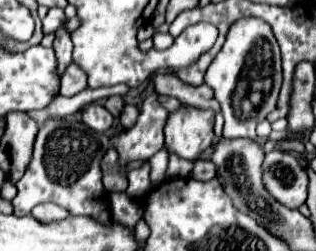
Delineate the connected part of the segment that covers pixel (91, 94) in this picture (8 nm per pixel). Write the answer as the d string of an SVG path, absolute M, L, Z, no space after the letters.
M115 85L115 87L101 87L101 89L83 89L81 93L77 93L73 97L59 95L49 107L45 107L41 111L29 111L29 115L33 119L37 119L39 123L43 123L49 117L65 117L69 113L75 113L93 101L99 101L99 99L105 99L111 95L125 95L127 89L129 87L125 87L125 85Z

